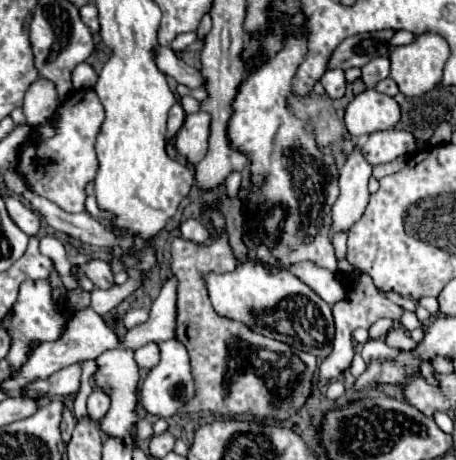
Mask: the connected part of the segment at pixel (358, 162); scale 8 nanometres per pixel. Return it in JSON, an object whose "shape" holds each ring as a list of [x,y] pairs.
{"shape":[[[358,148],[346,158],[346,164],[340,168],[340,178],[338,178],[338,186],[340,186],[340,194],[338,200],[332,206],[332,232],[348,232],[364,214],[366,206],[368,206],[368,178],[372,176],[372,166],[366,162],[366,158],[362,158],[362,154],[358,154]]]}

